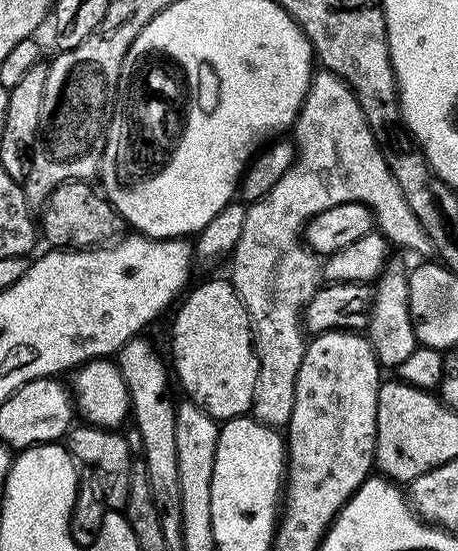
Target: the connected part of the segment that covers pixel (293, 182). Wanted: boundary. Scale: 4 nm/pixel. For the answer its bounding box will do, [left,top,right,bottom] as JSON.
[231,71,436,417]

